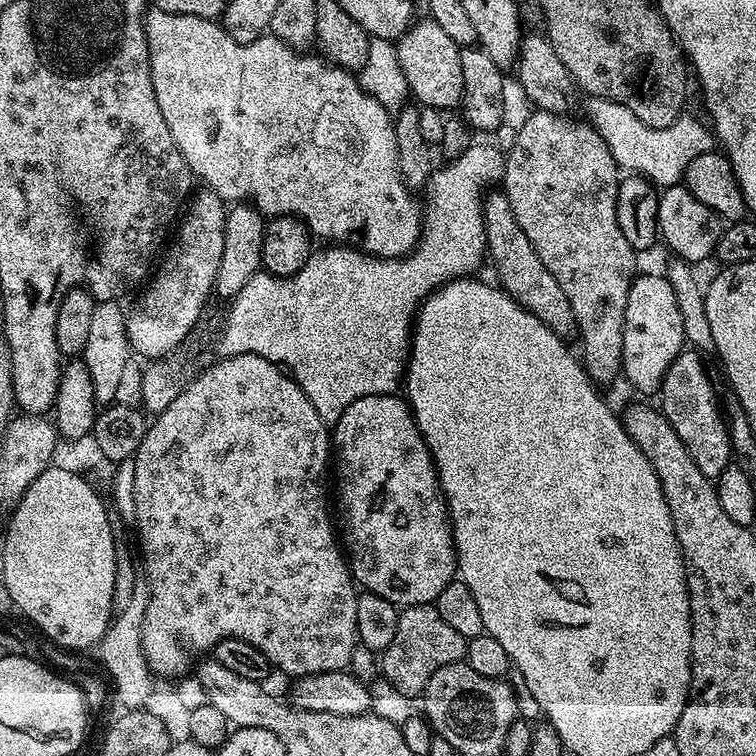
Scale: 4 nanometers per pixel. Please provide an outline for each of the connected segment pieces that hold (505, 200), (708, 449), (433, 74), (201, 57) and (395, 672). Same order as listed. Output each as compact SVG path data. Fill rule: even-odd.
M503 190L489 191L484 198L484 239L486 256L496 267L495 279L499 287L514 298L523 308L528 309L550 330L554 330L562 338L577 331L576 315L554 274L542 266L542 258L538 258L538 250L530 246L530 238L518 226L518 218L514 218L514 210L510 208L510 198ZM500 279L500 280L499 280Z
M685 350L674 358L670 370L666 370L664 383L660 385L659 399L664 399L662 411L670 426L682 438L694 466L710 478L719 478L733 463L732 440L728 437L728 425L721 401L716 401L716 388L704 369L705 357L695 350Z
M430 18L423 19L417 19L407 34L395 41L398 66L402 66L402 74L406 74L409 93L413 97L417 96L425 109L426 107L459 109L464 98L461 48L444 33L438 22Z
M149 7L144 13L144 33L148 43L150 78L154 86L154 98L158 98L158 110L162 110L162 118L166 118L166 126L170 126L174 142L182 158L186 158L188 169L203 187L218 194L225 202L250 202L264 218L296 216L308 227L313 237L320 239L321 236L322 239L328 240L324 242L344 242L351 232L361 232L364 235L362 248L369 256L398 260L415 249L422 231L422 204L412 197L415 195L400 177L393 113L372 97L353 73L339 68L336 64L329 64L323 55L307 56L307 51L297 50L271 34L243 44L229 34L223 23L194 18L190 14L170 14L154 7Z
M435 603L415 604L404 608L398 618L398 630L394 633L394 642L379 657L384 667L384 676L388 684L396 692L404 696L419 697L424 687L434 678L442 666L459 664L468 655L468 642L453 630L450 625L438 614Z

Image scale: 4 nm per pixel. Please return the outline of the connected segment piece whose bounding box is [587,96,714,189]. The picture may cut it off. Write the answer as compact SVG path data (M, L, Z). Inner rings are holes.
M594 96L587 102L589 103L587 119L602 138L602 142L606 142L617 165L625 173L642 176L661 189L681 183L686 166L690 166L690 162L694 162L698 154L713 151L714 136L709 125L699 124L694 117L688 116L689 114L682 114L670 126L655 128L646 126L646 122L642 122L642 118L634 114L634 110L613 100Z

